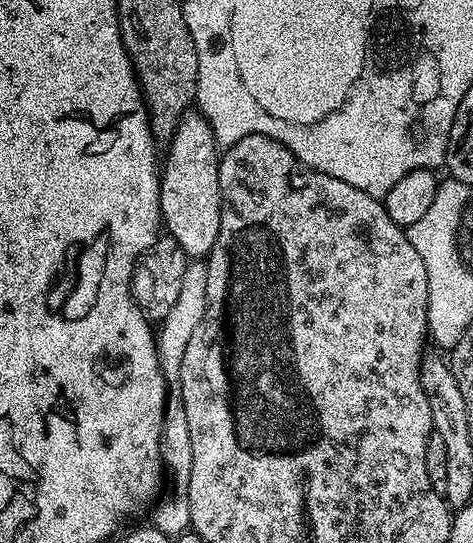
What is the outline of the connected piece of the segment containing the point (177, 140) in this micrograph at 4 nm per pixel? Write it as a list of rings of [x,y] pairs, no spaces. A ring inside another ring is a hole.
[[[188,110],[179,119],[173,138],[166,145],[167,161],[161,164],[159,182],[159,214],[165,225],[166,235],[181,246],[188,258],[206,258],[211,254],[213,242],[217,242],[217,230],[221,230],[221,186],[219,185],[219,161],[221,148],[217,143],[210,122],[198,110]]]

